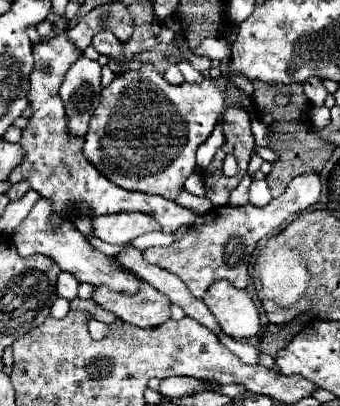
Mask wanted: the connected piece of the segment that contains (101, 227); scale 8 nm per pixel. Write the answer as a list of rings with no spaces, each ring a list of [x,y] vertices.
[[[118,213],[118,215],[100,215],[98,219],[94,219],[96,237],[114,245],[130,243],[132,239],[148,231],[162,231],[162,227],[158,227],[158,221],[152,215]]]

